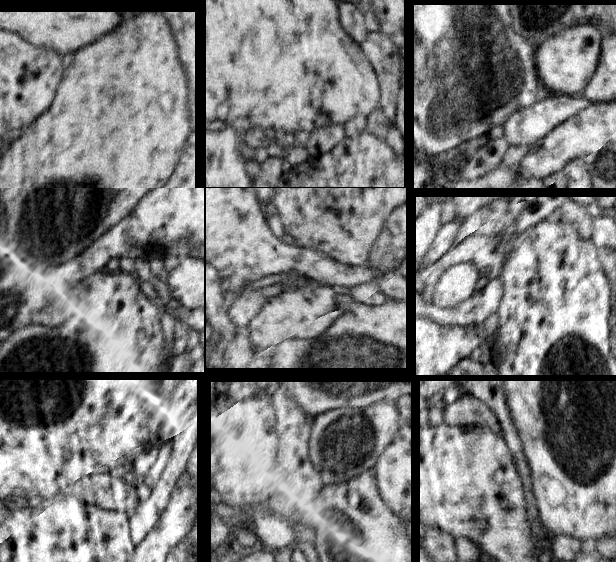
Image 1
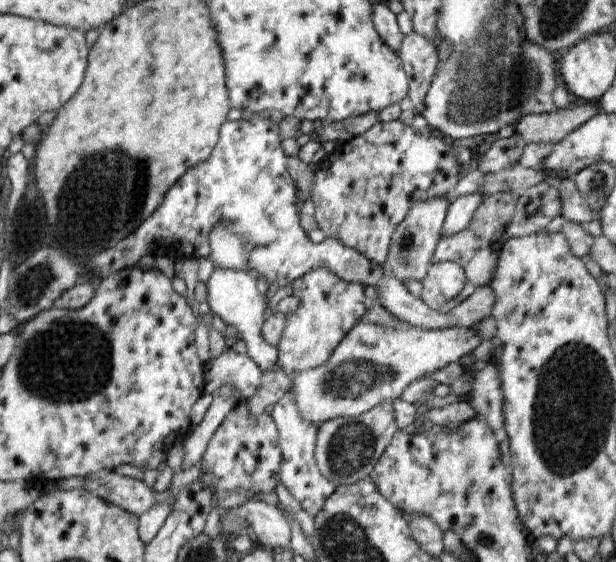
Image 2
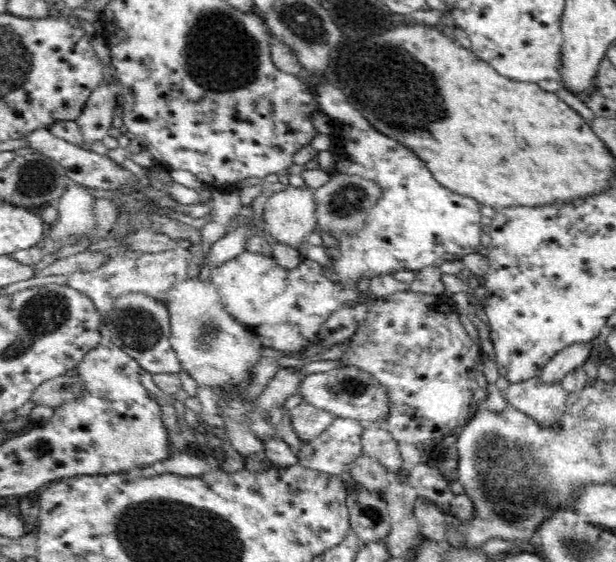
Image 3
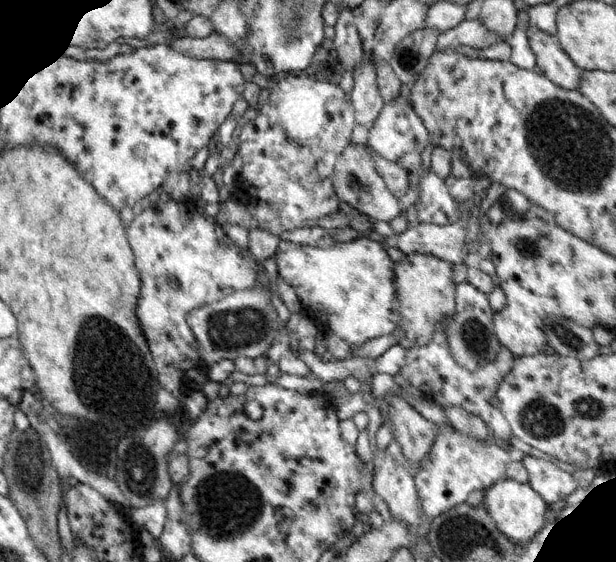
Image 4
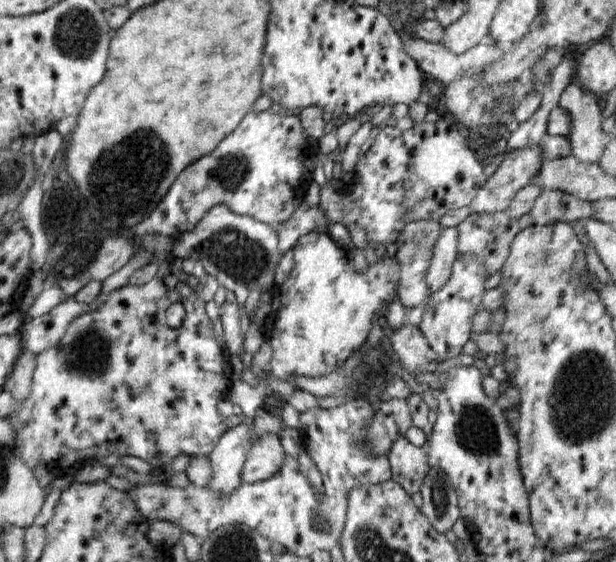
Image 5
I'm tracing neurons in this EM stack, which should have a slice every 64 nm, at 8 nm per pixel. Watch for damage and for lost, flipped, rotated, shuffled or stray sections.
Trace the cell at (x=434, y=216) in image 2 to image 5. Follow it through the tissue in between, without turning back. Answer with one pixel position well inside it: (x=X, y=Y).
(x=416, y=241)

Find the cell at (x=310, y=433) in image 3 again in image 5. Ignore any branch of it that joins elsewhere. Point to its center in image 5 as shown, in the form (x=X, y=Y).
(x=445, y=253)

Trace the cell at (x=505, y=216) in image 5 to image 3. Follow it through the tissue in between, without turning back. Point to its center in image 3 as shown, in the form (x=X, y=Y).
(x=330, y=452)

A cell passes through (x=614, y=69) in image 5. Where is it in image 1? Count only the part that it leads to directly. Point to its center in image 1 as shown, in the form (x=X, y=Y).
(x=566, y=62)

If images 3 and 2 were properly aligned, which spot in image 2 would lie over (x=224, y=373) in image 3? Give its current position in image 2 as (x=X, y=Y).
(x=396, y=358)

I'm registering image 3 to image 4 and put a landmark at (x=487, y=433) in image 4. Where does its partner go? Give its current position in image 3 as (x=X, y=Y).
(x=77, y=270)

